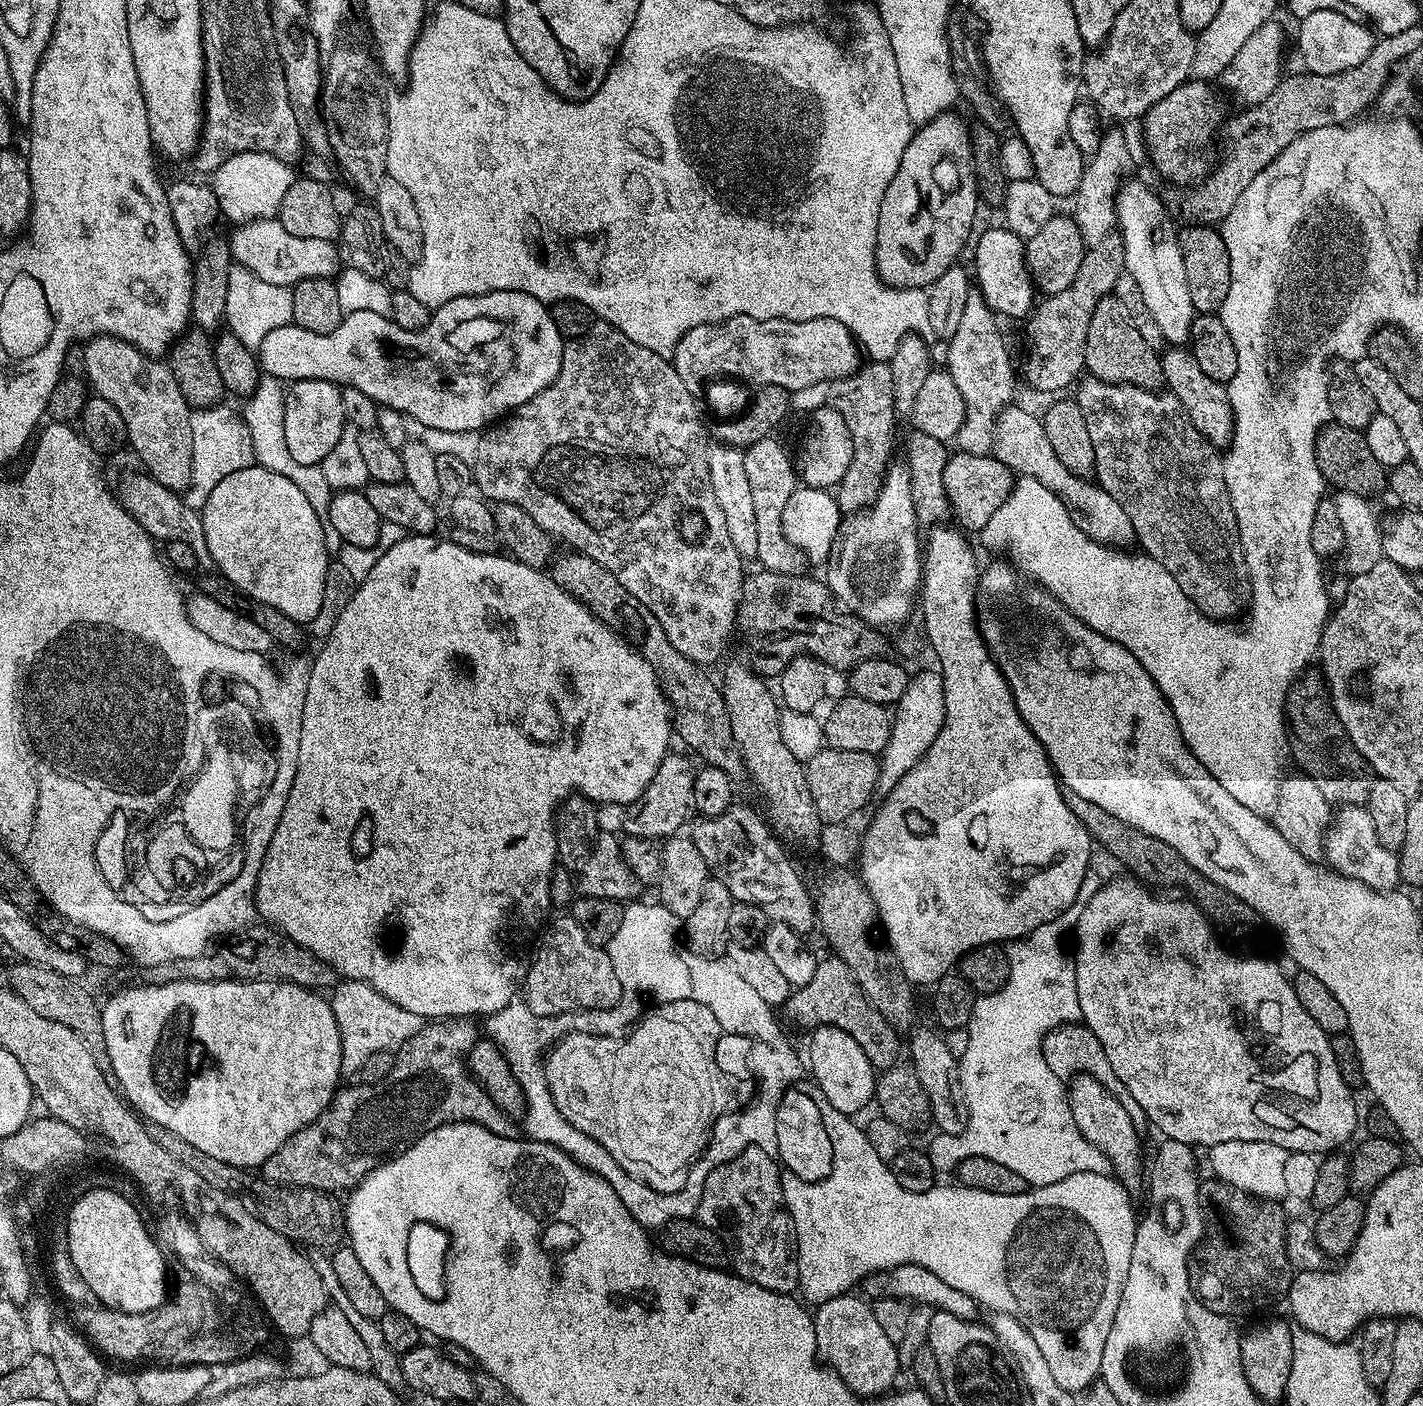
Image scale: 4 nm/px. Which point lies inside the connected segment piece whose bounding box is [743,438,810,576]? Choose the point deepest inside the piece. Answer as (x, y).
(771, 473)

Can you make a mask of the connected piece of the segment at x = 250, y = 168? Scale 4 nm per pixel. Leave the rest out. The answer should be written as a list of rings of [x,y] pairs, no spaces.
[[[240,152],[236,156],[228,157],[217,166],[210,180],[221,213],[236,220],[232,222],[275,217],[282,206],[282,198],[286,198],[286,190],[290,190],[292,185],[292,168],[291,163],[265,152]]]

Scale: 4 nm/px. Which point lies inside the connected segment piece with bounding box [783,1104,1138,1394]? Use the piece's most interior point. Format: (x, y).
(1056, 1257)

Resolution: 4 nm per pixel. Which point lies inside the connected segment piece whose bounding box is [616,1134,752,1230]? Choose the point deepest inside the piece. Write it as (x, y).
(658, 1207)

